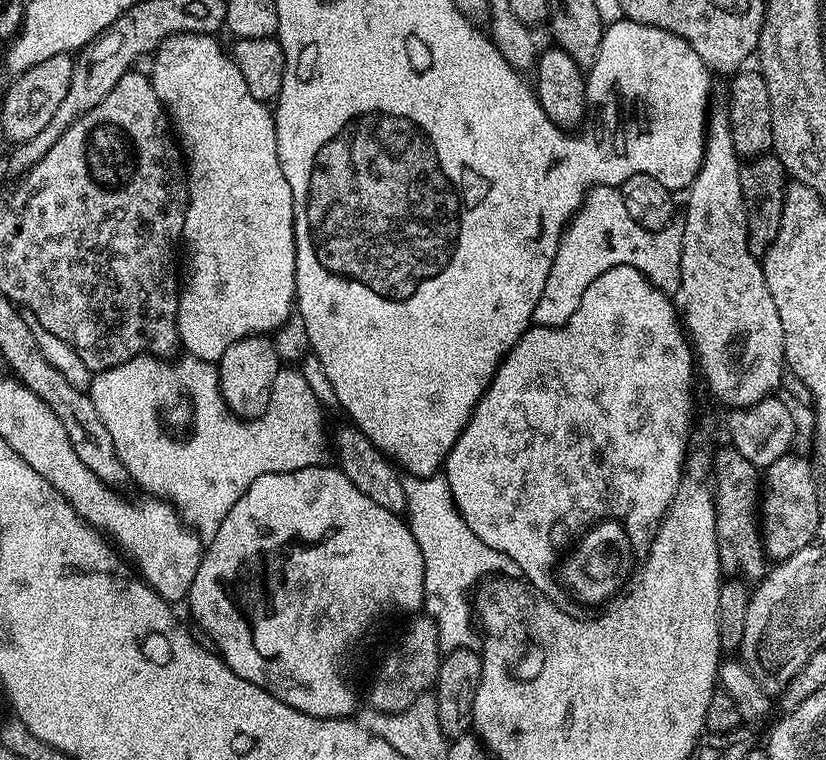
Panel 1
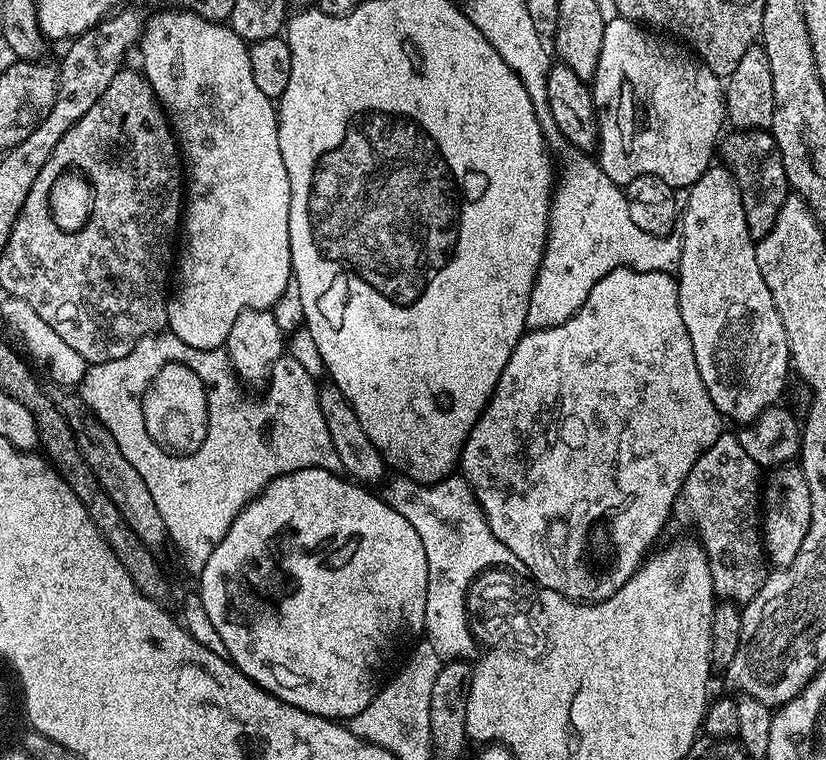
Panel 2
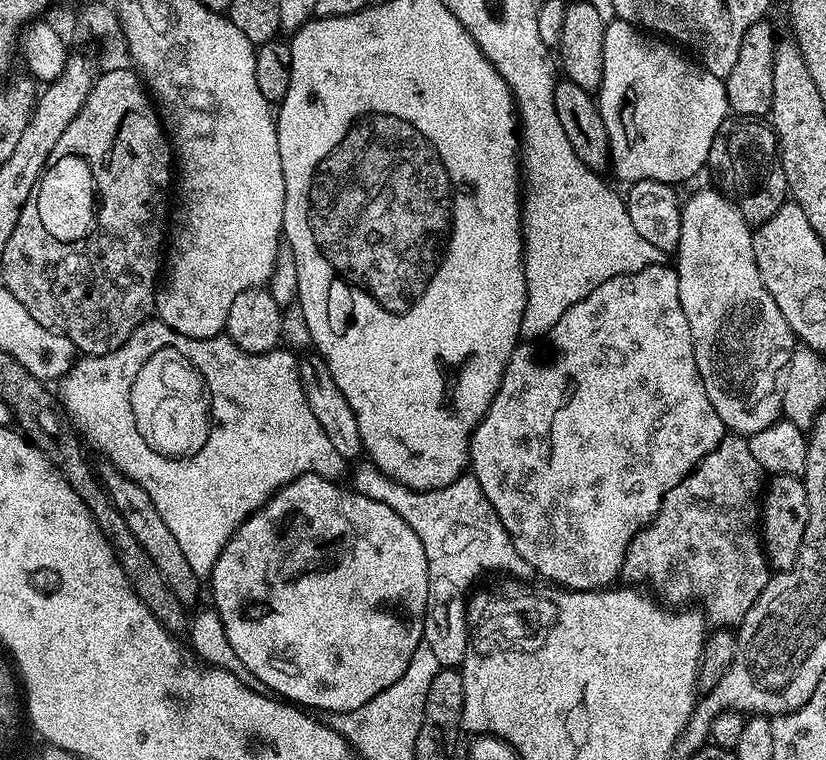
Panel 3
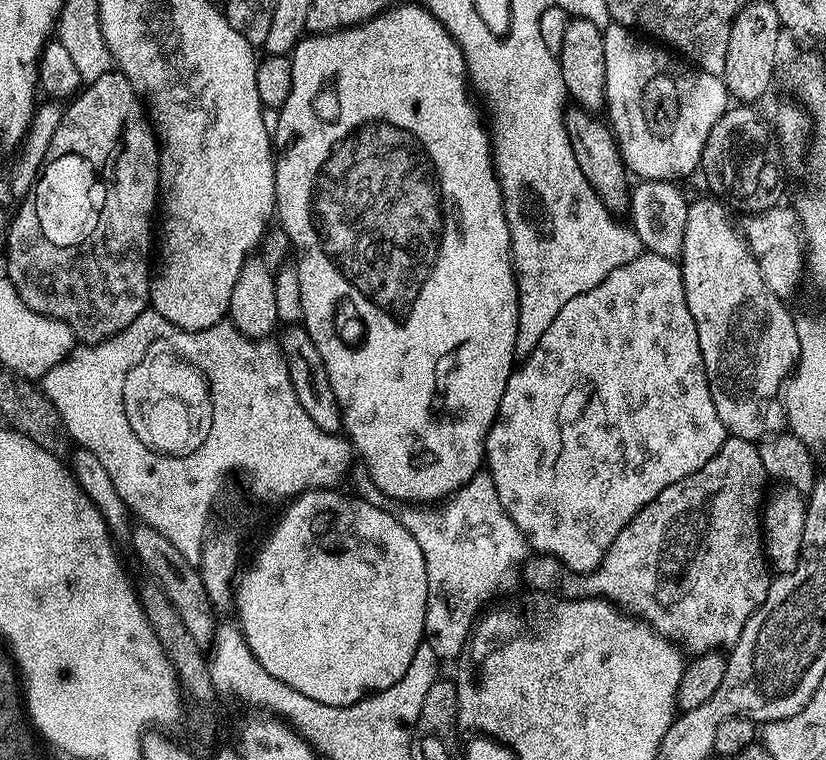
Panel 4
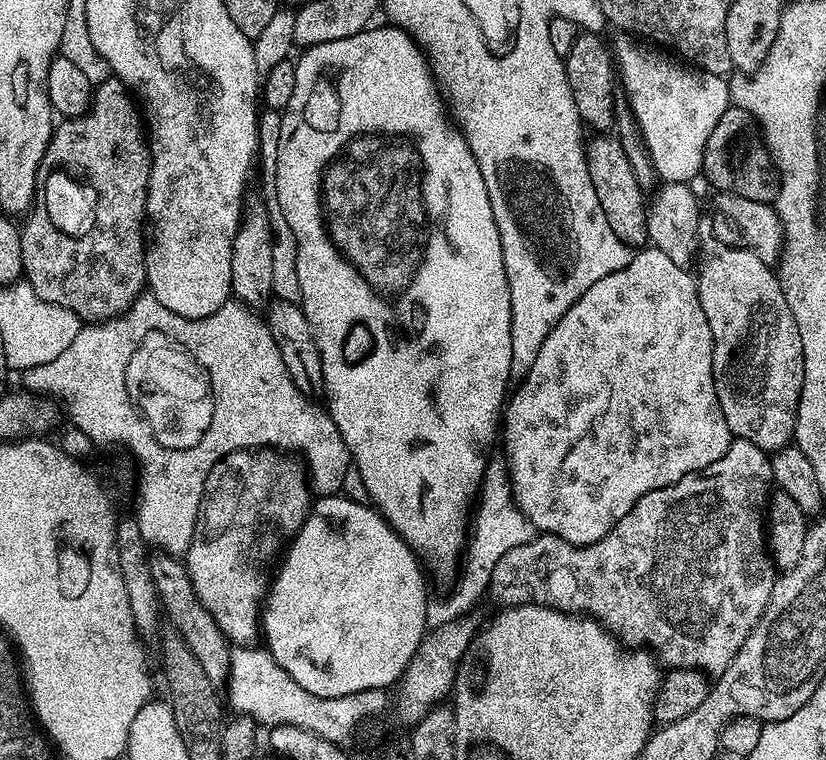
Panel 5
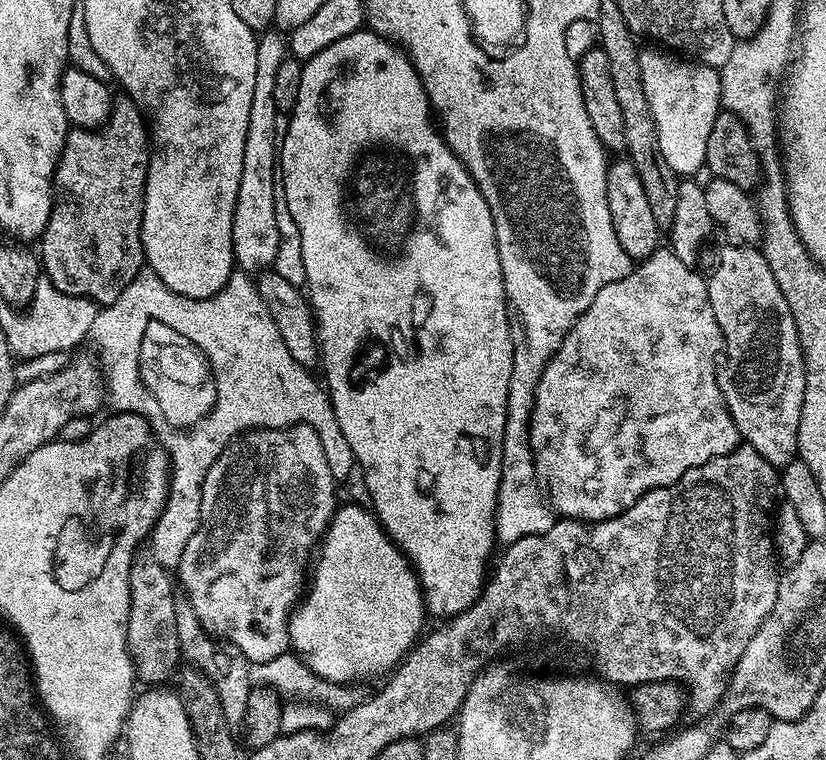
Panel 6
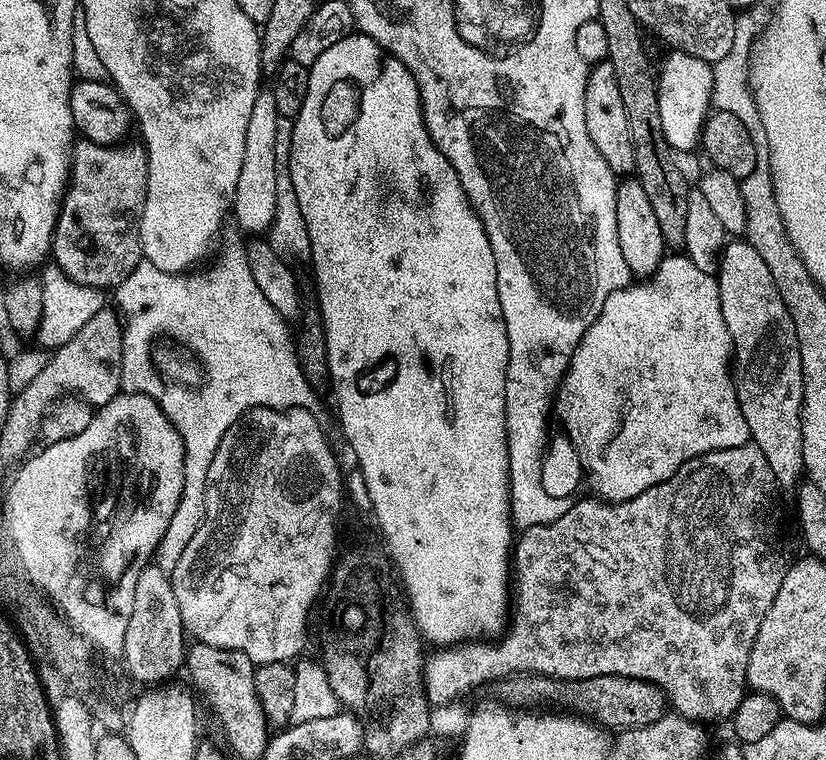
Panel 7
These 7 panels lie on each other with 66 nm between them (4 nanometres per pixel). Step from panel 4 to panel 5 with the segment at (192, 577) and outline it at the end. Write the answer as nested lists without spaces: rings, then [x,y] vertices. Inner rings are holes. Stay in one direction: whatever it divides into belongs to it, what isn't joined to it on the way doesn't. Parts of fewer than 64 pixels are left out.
[[[159,550],[153,551],[148,557],[150,574],[157,586],[157,593],[160,595],[160,604],[165,617],[172,616],[171,627],[177,628],[182,634],[182,638],[194,650],[194,656],[198,662],[202,662],[202,670],[206,670],[210,682],[217,686],[223,685],[229,677],[231,670],[230,641],[224,632],[214,622],[210,610],[202,606],[198,594],[194,592],[194,582],[190,582],[188,577],[188,566],[183,559],[171,556],[168,552]]]

